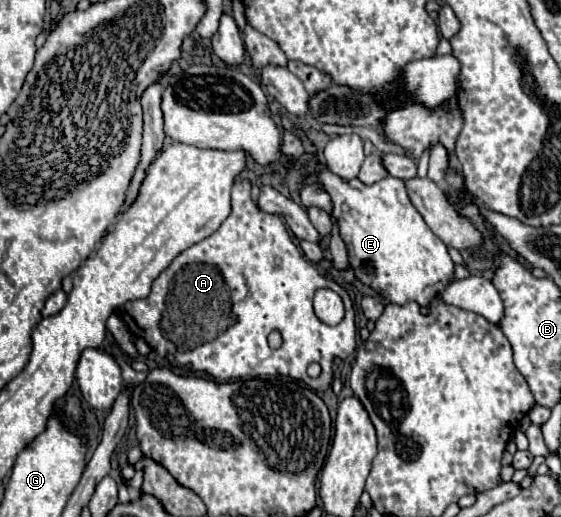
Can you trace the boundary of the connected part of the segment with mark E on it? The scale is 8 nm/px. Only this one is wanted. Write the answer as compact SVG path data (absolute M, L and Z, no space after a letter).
M327 167L321 175L311 175L307 179L307 183L315 183L315 181L321 181L325 191L331 195L333 215L339 223L341 237L347 245L349 265L355 271L355 277L363 285L377 291L389 303L405 305L405 303L415 301L419 303L421 313L429 313L431 301L435 301L437 295L455 279L455 263L451 261L445 243L429 229L421 213L409 201L405 181L395 179L395 177L385 177L373 185L363 185L359 179L351 179L345 183L343 179L333 175Z

